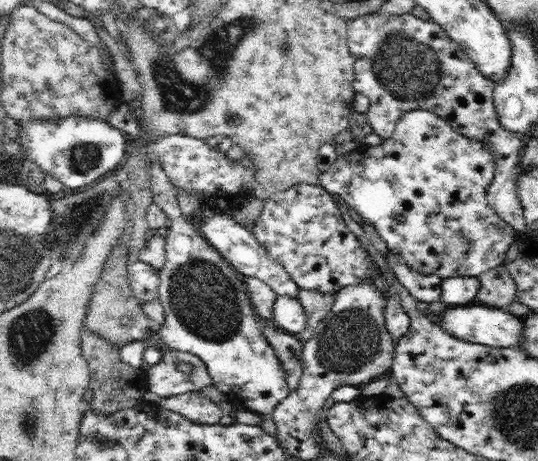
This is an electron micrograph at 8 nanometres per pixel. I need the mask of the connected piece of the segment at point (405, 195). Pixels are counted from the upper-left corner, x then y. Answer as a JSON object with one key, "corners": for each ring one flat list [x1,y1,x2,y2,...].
{"corners":[[410,110,396,123,395,132,388,139,384,139,378,146,359,145,358,148,338,156,333,165,320,174,319,185,328,194,337,194,344,202,356,212,358,212,364,222,371,224,378,234,385,240,390,253,402,258,402,263,412,268,412,271,422,274,436,274,442,278,452,277,477,277,479,274,492,270,496,266,501,266,506,259,508,248,510,248,514,238,515,230,505,220,502,220,496,211,488,205,487,189,492,183,494,173,496,173,496,162,493,150,486,148,480,140,470,140,459,134,448,122,434,112,429,110]]}

